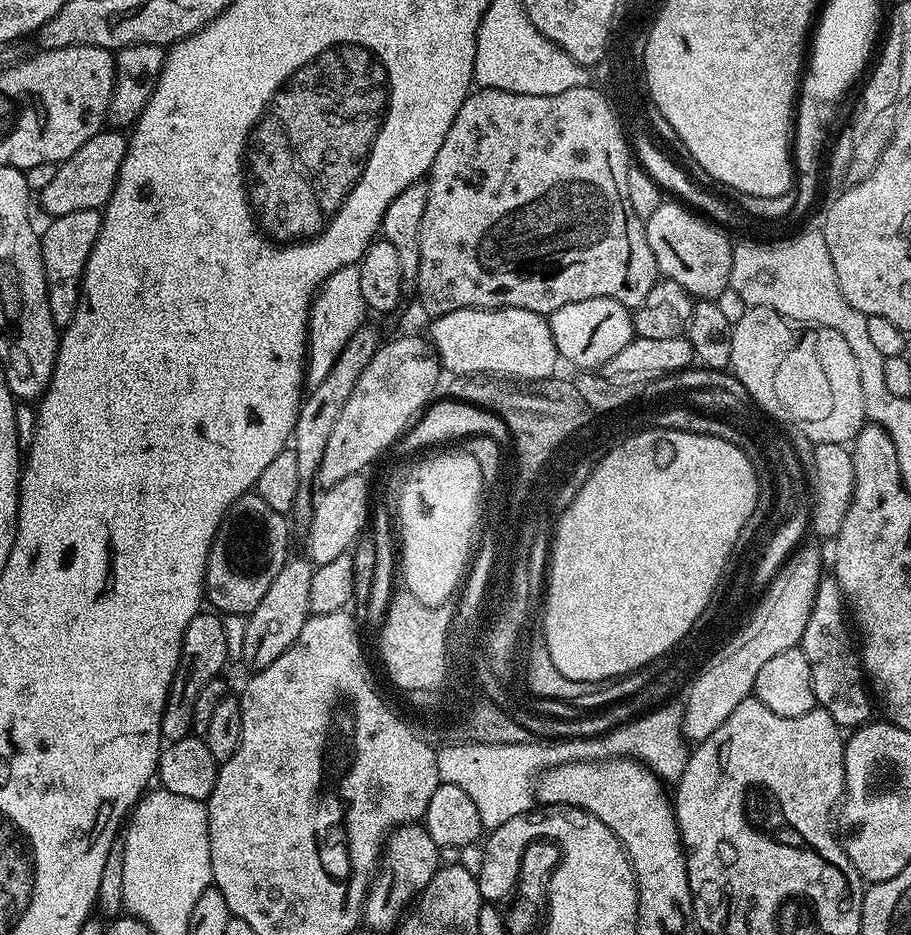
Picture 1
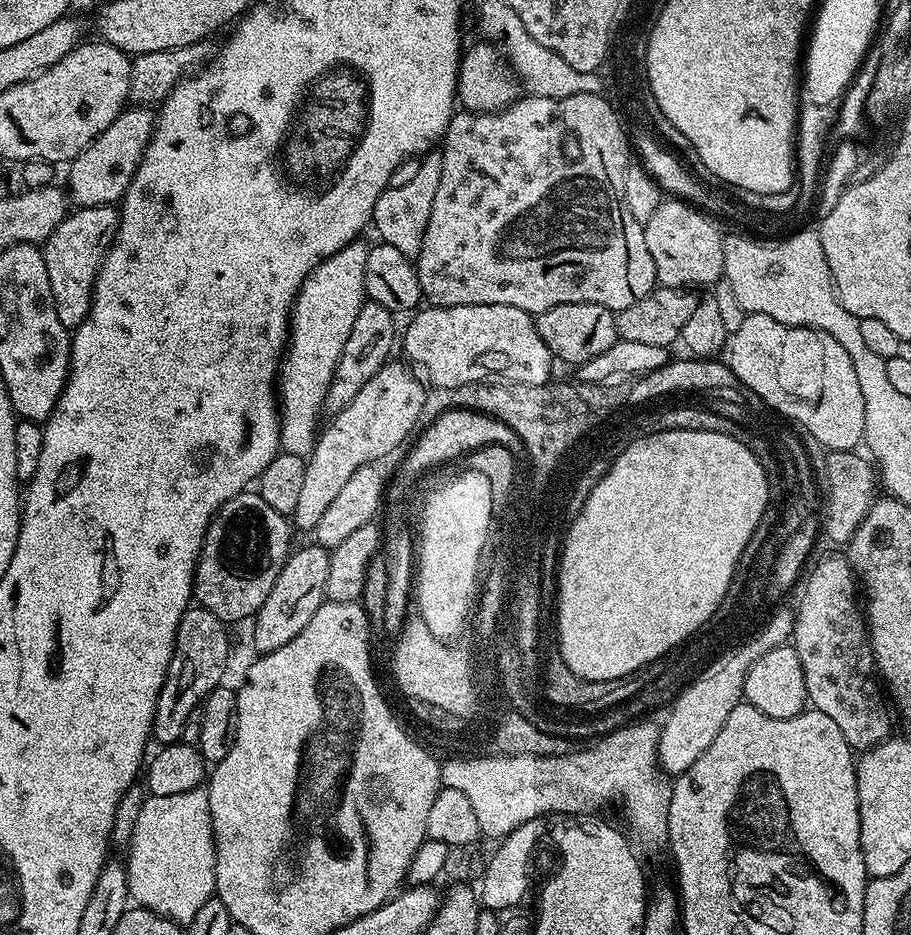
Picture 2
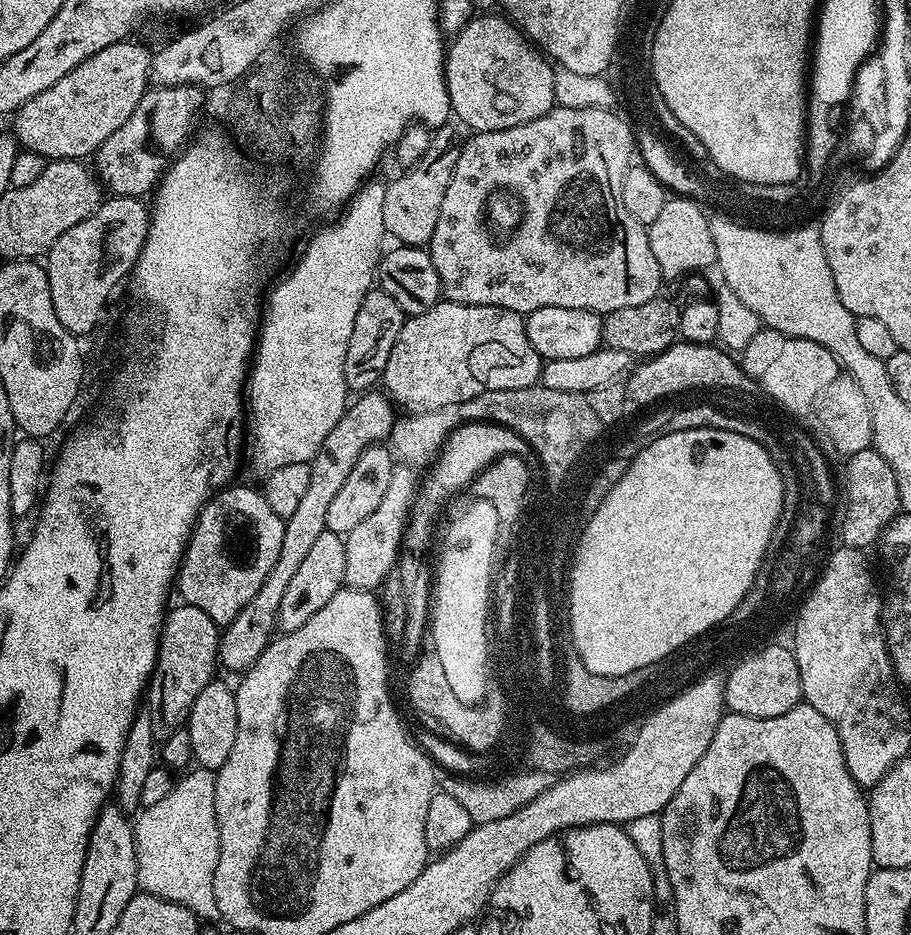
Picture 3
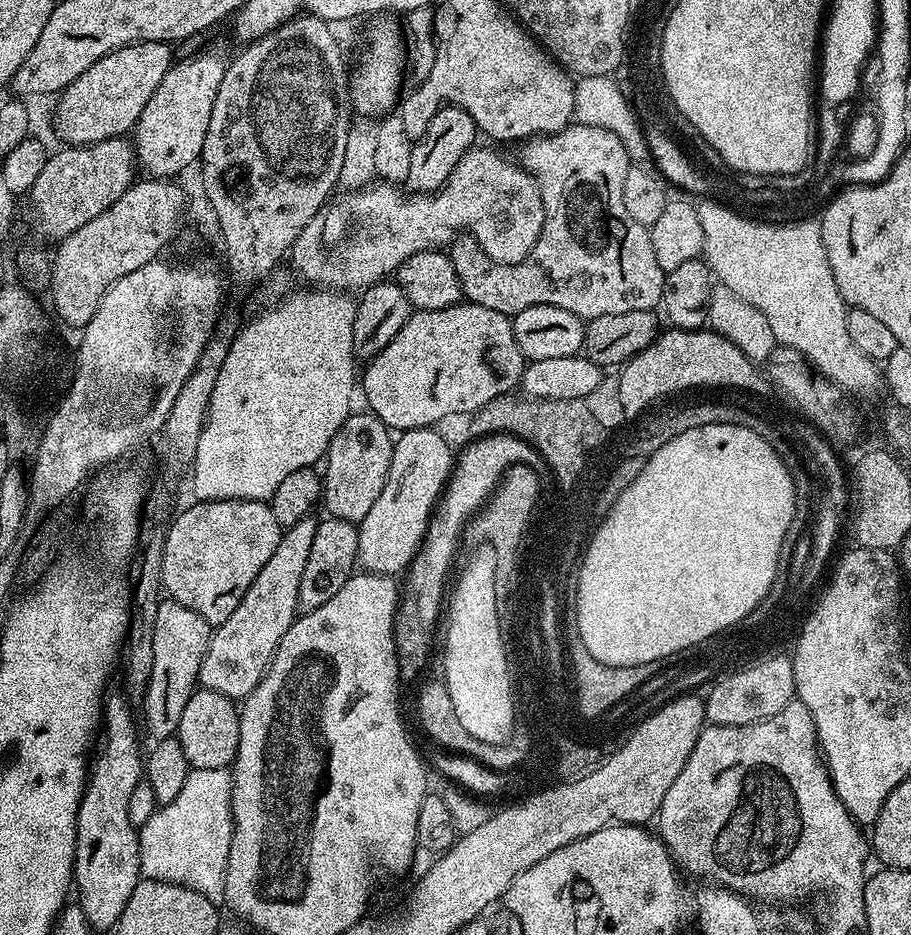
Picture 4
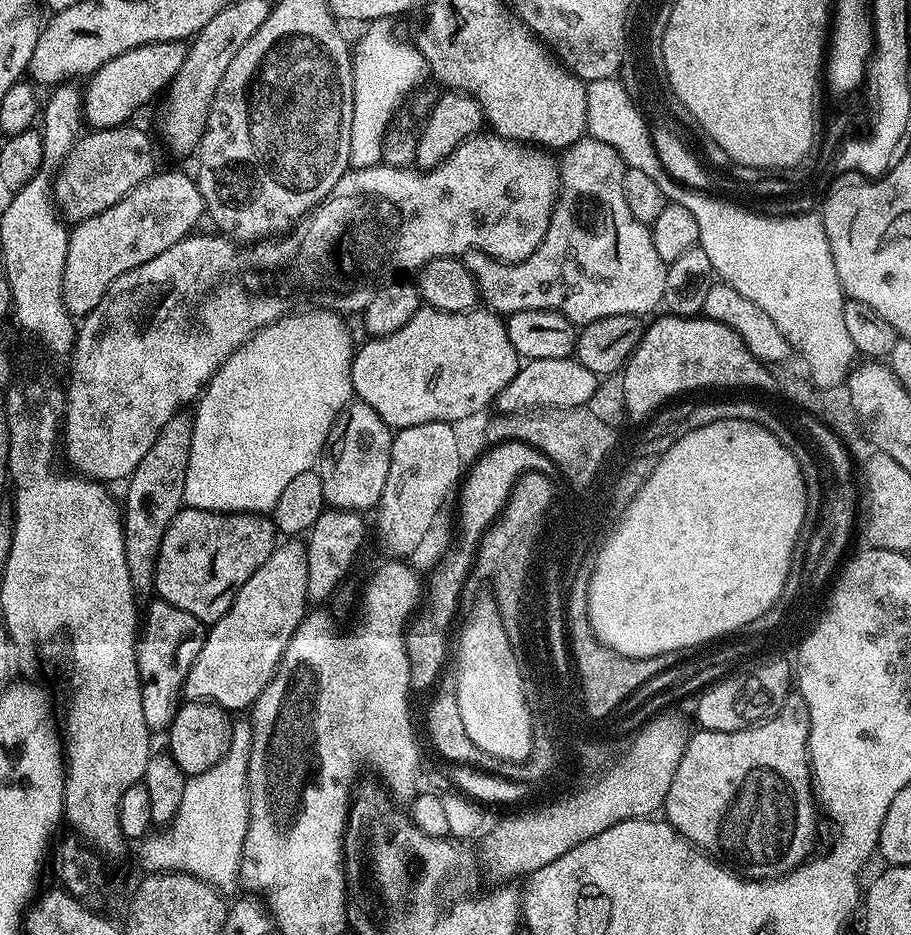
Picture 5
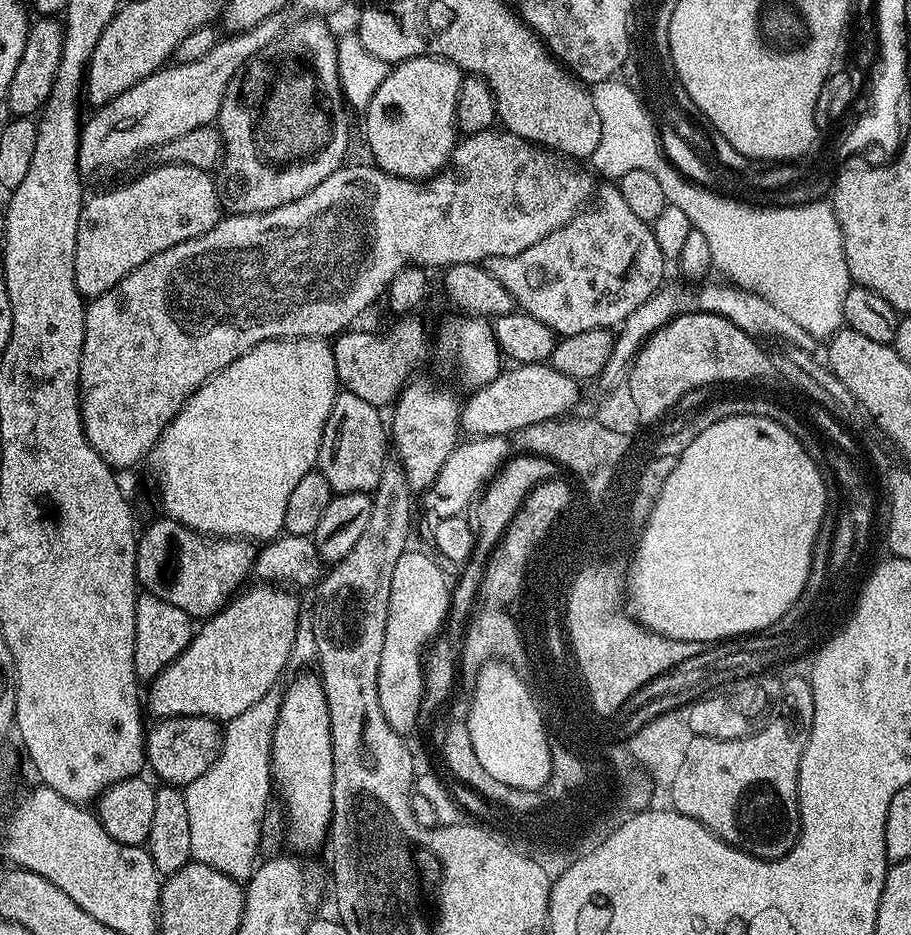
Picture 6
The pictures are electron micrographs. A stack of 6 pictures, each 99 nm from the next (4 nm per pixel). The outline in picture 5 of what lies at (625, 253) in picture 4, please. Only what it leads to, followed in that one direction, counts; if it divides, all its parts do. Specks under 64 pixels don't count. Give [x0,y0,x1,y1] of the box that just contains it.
[462,138,668,326]

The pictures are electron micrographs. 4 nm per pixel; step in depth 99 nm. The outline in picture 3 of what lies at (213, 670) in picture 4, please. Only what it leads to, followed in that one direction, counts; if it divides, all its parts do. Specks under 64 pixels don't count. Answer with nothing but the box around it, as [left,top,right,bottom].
[219,390,397,674]

